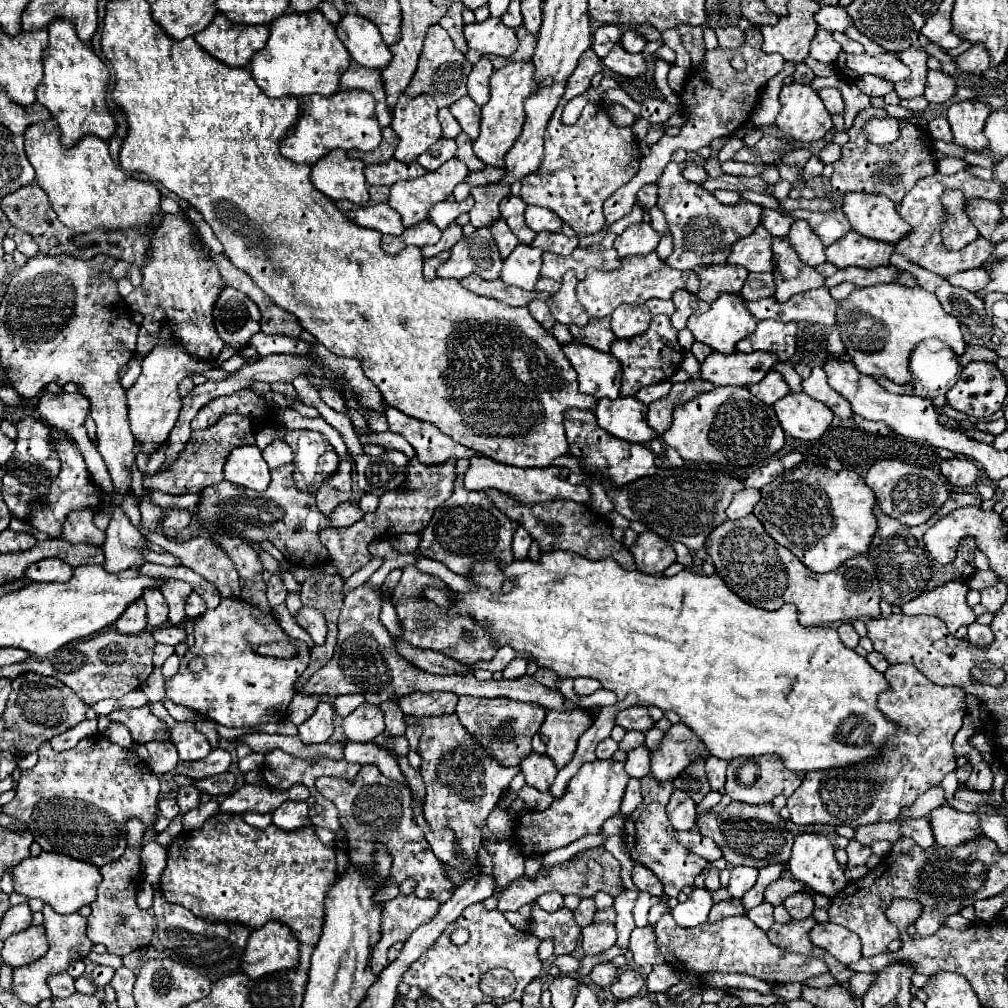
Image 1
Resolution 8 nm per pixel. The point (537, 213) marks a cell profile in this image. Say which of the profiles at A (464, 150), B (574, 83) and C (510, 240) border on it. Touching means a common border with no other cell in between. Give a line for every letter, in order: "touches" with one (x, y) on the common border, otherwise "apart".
A: apart
B: touches (549, 209)
C: apart

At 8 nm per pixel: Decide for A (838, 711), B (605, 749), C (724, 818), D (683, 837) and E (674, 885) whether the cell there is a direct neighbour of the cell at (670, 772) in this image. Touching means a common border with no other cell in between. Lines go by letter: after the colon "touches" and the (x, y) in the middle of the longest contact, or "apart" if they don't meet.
A: touches (696, 736)
B: apart
C: apart
D: apart
E: touches (657, 781)

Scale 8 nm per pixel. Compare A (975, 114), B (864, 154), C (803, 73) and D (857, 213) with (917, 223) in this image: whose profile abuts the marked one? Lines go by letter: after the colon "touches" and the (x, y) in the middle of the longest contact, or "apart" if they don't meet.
A: apart
B: touches (914, 186)
C: apart
D: touches (905, 221)

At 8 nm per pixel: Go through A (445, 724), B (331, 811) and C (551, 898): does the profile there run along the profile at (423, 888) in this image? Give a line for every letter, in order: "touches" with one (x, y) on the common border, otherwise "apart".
A: touches (446, 876)
B: touches (329, 800)
C: apart

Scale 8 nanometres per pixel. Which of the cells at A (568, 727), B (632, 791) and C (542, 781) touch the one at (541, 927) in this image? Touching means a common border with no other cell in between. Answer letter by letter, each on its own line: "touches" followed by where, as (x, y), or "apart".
A: apart
B: apart
C: apart

